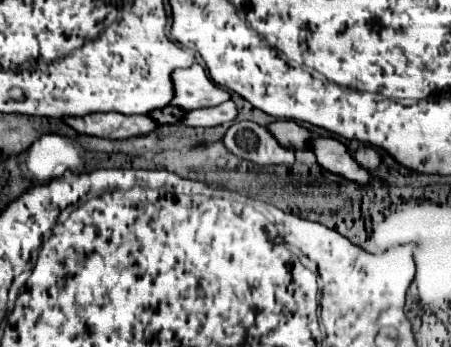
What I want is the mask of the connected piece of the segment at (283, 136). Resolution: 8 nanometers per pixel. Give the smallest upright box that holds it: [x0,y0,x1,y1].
[267,121,311,151]

